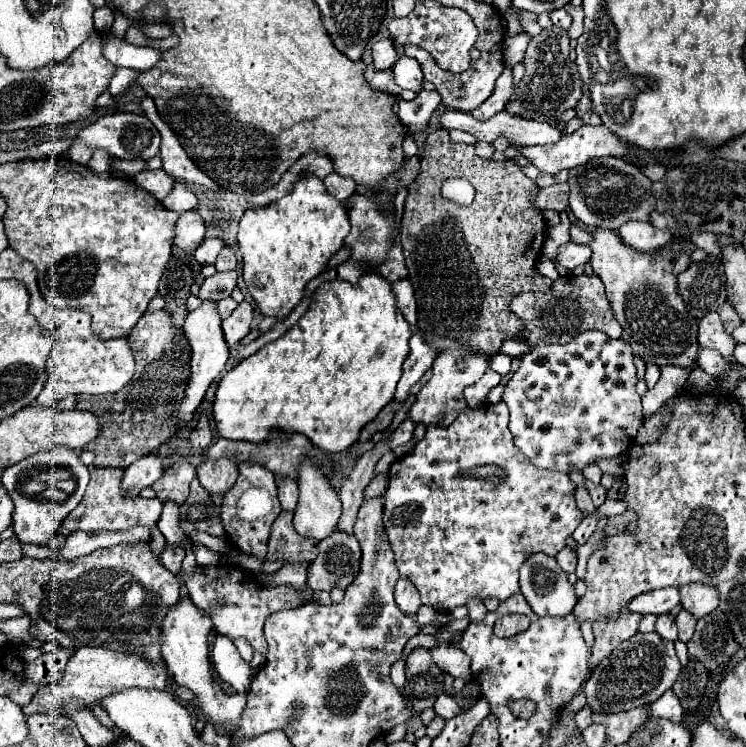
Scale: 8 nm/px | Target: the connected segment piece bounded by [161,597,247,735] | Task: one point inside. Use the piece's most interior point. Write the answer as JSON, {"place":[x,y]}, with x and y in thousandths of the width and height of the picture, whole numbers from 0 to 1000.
{"place":[248,845]}

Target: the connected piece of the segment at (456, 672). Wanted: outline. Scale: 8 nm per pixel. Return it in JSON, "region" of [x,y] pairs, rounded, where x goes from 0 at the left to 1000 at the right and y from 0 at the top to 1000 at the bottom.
{"region":[[[591,861],[588,866],[578,869],[580,874],[580,885],[586,885],[586,890],[594,896],[594,901],[602,901],[607,906],[618,906],[623,914],[629,914],[634,909],[631,896],[629,896],[629,877],[607,861]]]}

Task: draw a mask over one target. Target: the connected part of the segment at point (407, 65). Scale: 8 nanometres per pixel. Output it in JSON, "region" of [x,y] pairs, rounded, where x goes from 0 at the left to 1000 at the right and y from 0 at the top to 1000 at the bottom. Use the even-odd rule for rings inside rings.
{"region":[[[538,76],[529,90],[527,90],[527,98],[529,98],[529,111],[538,116],[538,119],[551,119],[556,124],[564,122],[564,111],[567,111],[567,98],[564,98],[564,90],[556,79],[551,76]]]}

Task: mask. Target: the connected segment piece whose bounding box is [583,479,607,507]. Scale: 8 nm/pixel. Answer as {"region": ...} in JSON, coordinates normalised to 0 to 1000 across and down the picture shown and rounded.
{"region":[[[784,641],[784,655],[790,657],[790,663],[792,663],[792,668],[795,668],[795,676],[798,679],[803,679],[808,671],[811,671],[811,665],[814,665],[814,657],[811,657],[811,652],[806,652],[806,649],[798,649],[798,647],[792,647],[792,644],[787,644]]]}

